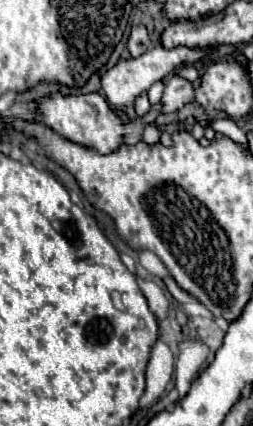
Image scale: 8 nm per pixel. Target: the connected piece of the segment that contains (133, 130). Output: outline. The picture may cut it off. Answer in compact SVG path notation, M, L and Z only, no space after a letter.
M56 94L52 98L40 100L40 112L42 122L50 126L58 136L78 144L92 148L98 154L112 154L114 150L120 150L120 146L132 146L142 140L144 128L156 120L156 114L160 114L160 104L150 110L150 114L134 120L122 120L102 98L102 94L84 94L84 96L62 96Z

